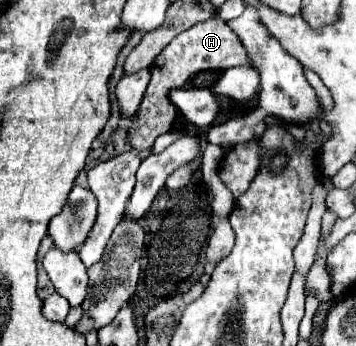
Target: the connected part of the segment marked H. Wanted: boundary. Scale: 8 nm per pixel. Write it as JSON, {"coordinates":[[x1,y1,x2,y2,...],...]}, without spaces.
{"coordinates":[[214,16,206,22,198,22,196,26,178,34,154,60,156,70,152,70,152,80,140,104,138,120,132,122,132,128,130,128,132,146,136,150,150,152,154,146,154,140,172,128,176,120,176,108,168,98,170,90,182,88,190,76,202,70,228,70,232,66,240,66,246,62,248,62,246,48,242,46,240,38,230,30,230,26,220,16]]}

